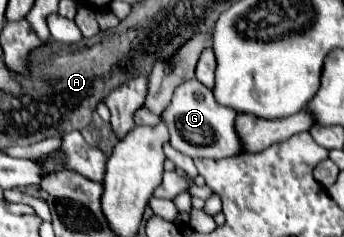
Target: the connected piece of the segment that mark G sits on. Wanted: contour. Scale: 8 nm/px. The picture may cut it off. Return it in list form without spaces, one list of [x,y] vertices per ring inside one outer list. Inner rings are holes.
[[[196,78],[186,80],[186,84],[180,84],[174,90],[170,104],[162,112],[162,120],[170,132],[170,144],[178,152],[188,154],[190,158],[216,158],[218,160],[218,158],[240,154],[242,146],[234,132],[234,118],[236,118],[236,112],[228,106],[220,106],[214,100],[212,90],[200,84]]]

